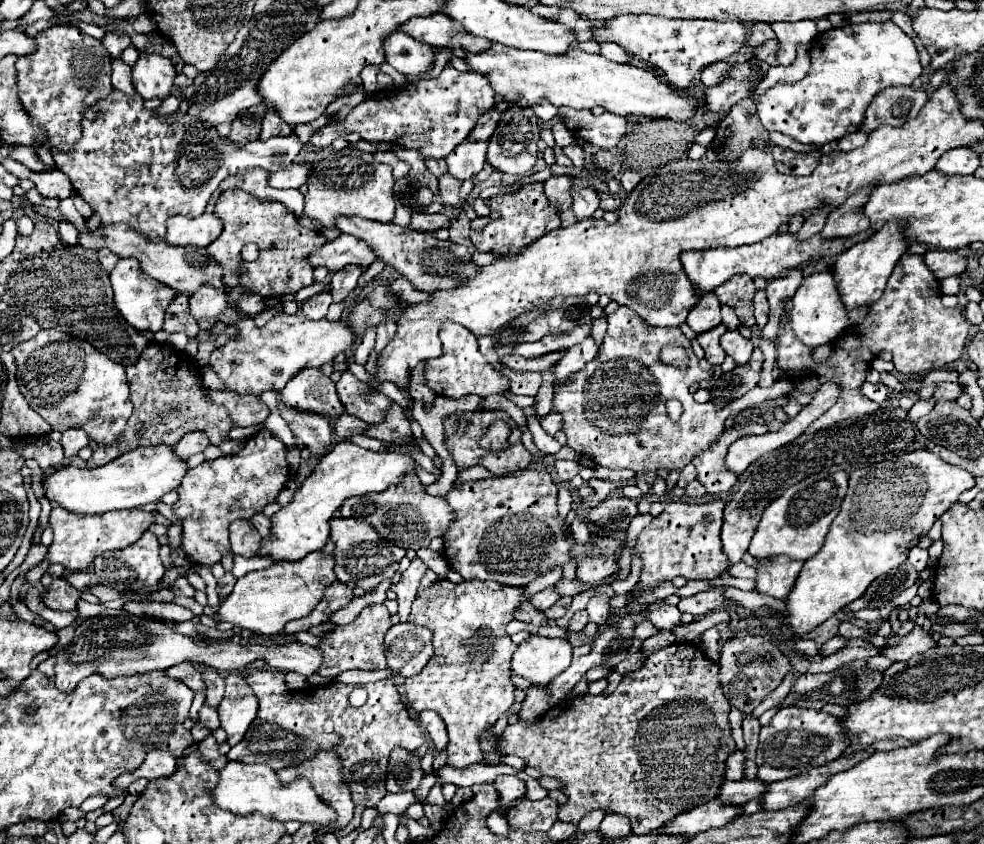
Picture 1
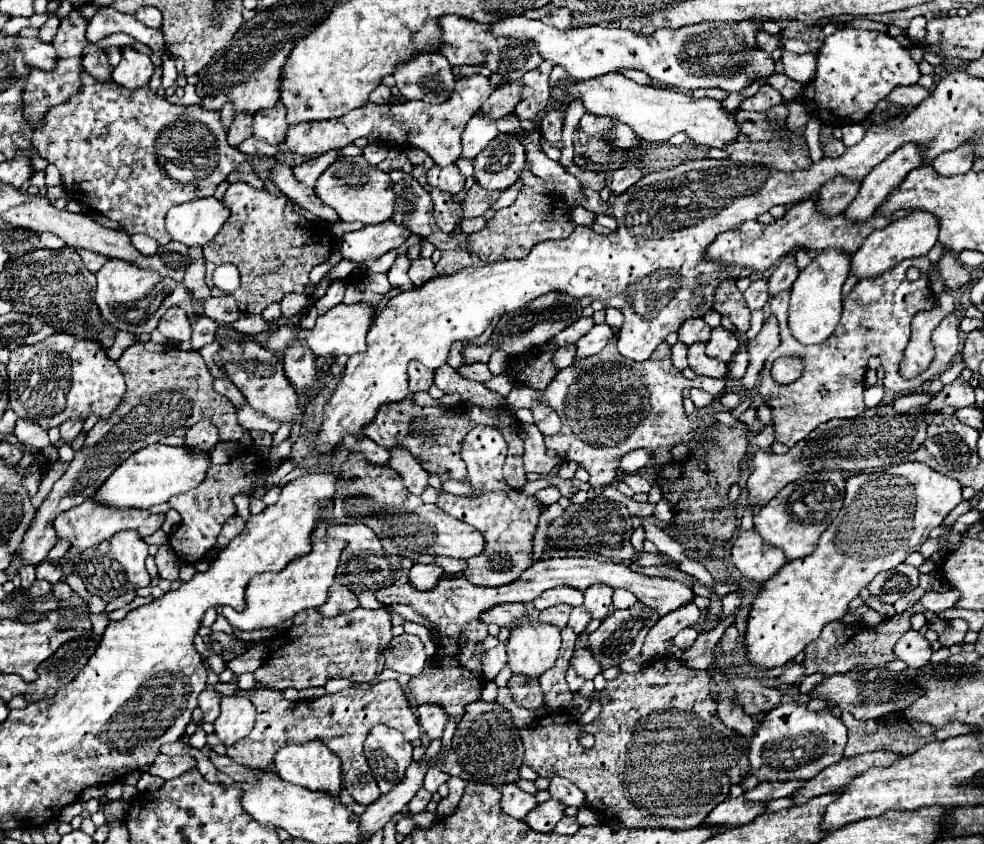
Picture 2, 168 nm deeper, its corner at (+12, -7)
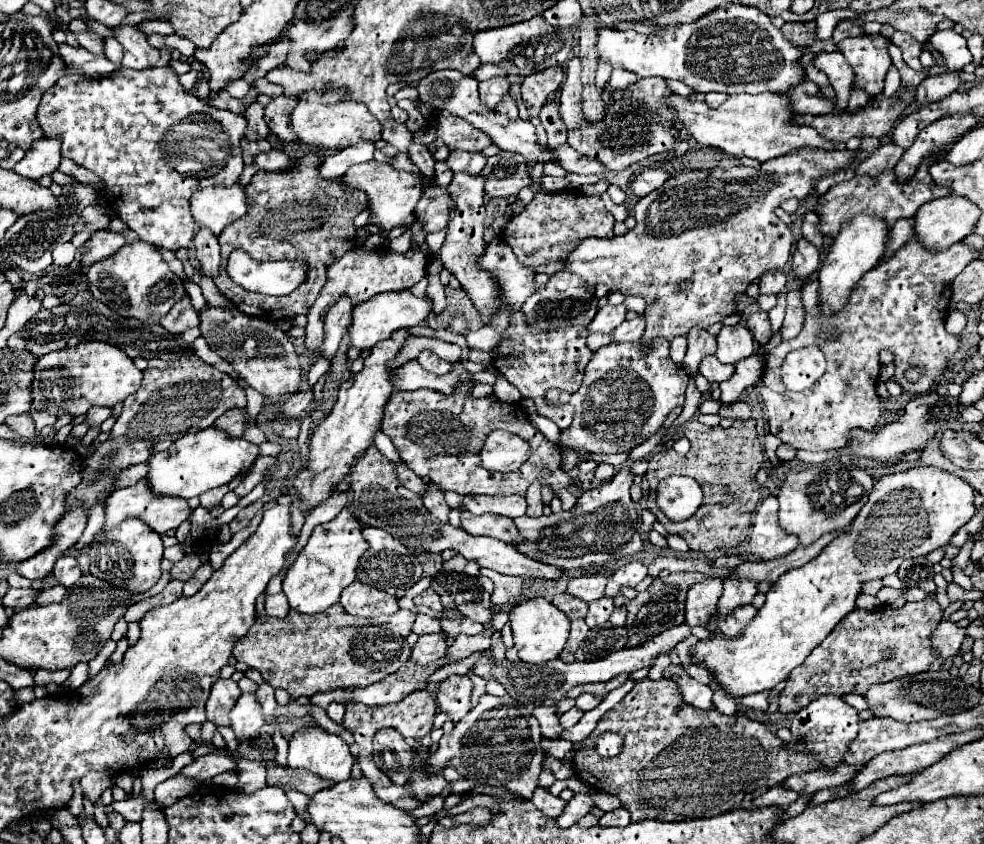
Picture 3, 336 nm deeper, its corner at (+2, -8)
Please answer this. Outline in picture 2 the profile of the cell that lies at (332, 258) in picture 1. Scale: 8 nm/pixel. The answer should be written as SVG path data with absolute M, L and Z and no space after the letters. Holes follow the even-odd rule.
M384 221L378 225L366 225L360 231L344 233L342 237L342 259L348 259L356 265L368 263L372 259L382 257L390 249L400 247L408 239L410 231L392 221Z

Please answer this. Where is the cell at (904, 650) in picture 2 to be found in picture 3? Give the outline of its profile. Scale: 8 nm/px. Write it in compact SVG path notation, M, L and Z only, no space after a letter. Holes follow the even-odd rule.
M944 620L936 628L936 634L932 636L932 646L936 646L940 658L952 658L958 654L960 644L968 636L966 628L960 628L956 622Z

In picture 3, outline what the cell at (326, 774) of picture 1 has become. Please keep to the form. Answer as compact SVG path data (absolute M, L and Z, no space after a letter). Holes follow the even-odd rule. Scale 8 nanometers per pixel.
M318 724L302 726L290 738L290 752L288 752L288 766L290 768L306 768L306 770L310 770L314 774L320 774L322 778L342 782L342 780L346 780L350 776L352 764L354 764L354 758L350 754L348 744L340 736L334 736L334 734L326 732Z

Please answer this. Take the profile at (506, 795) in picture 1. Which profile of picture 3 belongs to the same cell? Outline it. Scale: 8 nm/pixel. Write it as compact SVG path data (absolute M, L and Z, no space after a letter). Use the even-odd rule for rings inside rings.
M536 788L534 796L532 796L532 804L534 804L538 810L542 810L548 818L560 816L562 810L564 810L564 806L566 806L564 800L552 796L552 794L550 794L548 790L544 790L544 788Z

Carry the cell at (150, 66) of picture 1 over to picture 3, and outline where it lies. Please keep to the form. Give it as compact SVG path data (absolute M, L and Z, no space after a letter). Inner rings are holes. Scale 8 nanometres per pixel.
M122 22L112 30L112 36L122 44L124 48L124 60L122 66L124 68L132 68L132 70L144 70L148 66L154 66L160 58L160 52L148 44L146 34L138 30L138 26Z

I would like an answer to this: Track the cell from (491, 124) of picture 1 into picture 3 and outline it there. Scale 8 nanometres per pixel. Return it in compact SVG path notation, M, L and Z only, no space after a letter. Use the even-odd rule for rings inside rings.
M562 66L544 68L544 70L524 78L524 82L522 82L522 100L524 100L524 106L528 108L530 116L540 114L540 108L544 106L548 96L560 88L562 80L564 80Z

